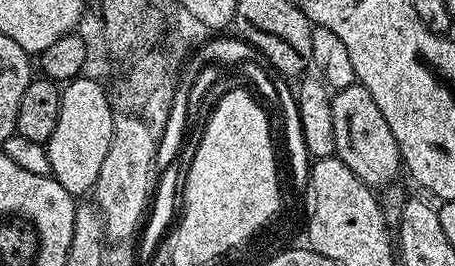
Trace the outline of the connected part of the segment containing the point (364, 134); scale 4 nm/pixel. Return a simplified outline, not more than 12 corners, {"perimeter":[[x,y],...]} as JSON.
{"perimeter":[[372,94],[330,97],[334,155],[368,187],[404,165]]}

